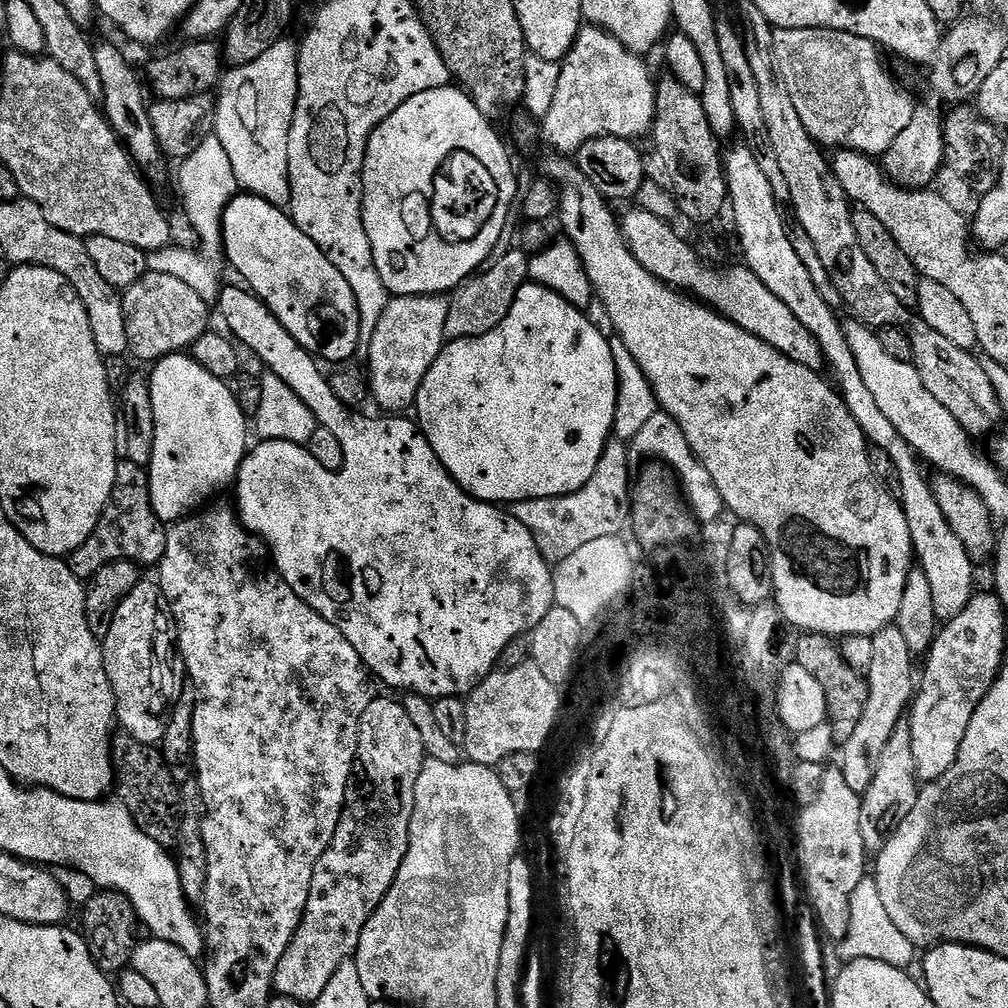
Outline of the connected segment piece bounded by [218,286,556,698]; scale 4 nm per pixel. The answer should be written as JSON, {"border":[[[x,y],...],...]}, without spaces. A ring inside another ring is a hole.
{"border":[[[224,286],[220,289],[218,305],[220,304],[221,318],[228,323],[227,331],[241,345],[244,343],[268,367],[267,371],[271,375],[286,382],[286,386],[290,386],[290,390],[294,390],[294,394],[298,394],[298,398],[302,398],[302,402],[306,402],[317,425],[330,430],[330,434],[334,434],[334,438],[338,438],[338,442],[342,442],[344,451],[344,467],[338,472],[331,472],[318,466],[318,462],[314,462],[307,447],[281,440],[266,440],[257,443],[257,448],[255,445],[240,463],[240,470],[234,481],[234,489],[236,488],[234,504],[238,509],[240,523],[249,532],[255,532],[268,545],[272,563],[276,565],[277,572],[288,583],[290,590],[294,590],[294,594],[298,594],[298,598],[302,598],[314,611],[322,614],[322,618],[326,618],[326,622],[338,626],[338,630],[342,630],[342,634],[346,634],[346,642],[350,642],[350,646],[354,646],[354,650],[358,650],[358,654],[364,659],[365,668],[379,683],[381,680],[382,683],[397,688],[400,694],[429,698],[467,697],[468,693],[474,691],[487,676],[492,675],[494,669],[499,665],[496,663],[499,662],[500,655],[507,650],[508,643],[518,639],[523,632],[524,635],[531,633],[532,629],[538,626],[538,622],[542,622],[542,618],[546,618],[546,614],[556,604],[554,582],[552,581],[554,572],[539,552],[534,534],[503,507],[485,504],[483,500],[475,500],[473,496],[468,495],[442,466],[442,462],[438,462],[438,454],[434,454],[430,442],[420,431],[415,419],[400,420],[404,418],[396,414],[380,414],[378,415],[380,417],[363,416],[363,411],[348,408],[340,402],[335,396],[334,390],[331,389],[329,377],[325,374],[323,376],[316,369],[317,357],[307,352],[292,337],[290,330],[286,330],[286,326],[282,326],[282,322],[278,322],[278,318],[256,297],[255,292],[244,286],[239,287]]]}

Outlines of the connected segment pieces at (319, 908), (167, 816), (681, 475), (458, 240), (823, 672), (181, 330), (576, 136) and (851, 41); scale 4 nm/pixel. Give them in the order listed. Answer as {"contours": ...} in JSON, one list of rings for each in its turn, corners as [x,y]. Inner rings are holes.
{"contours":[[[[372,699],[370,706],[366,706],[366,714],[362,714],[358,753],[359,767],[364,767],[368,775],[368,797],[353,808],[352,805],[345,807],[330,846],[316,864],[304,917],[286,954],[282,954],[282,962],[278,962],[278,970],[272,975],[272,983],[279,995],[301,1000],[305,1006],[311,1005],[322,994],[322,990],[326,990],[338,966],[349,963],[355,957],[366,922],[370,922],[374,910],[378,910],[386,898],[406,858],[410,822],[414,814],[414,790],[418,786],[418,774],[422,774],[425,759],[422,737],[414,722],[410,722],[410,714],[406,714],[403,703],[399,699]]],[[[120,730],[112,737],[112,771],[114,773],[114,792],[120,803],[126,805],[134,822],[154,842],[165,846],[177,843],[178,829],[182,819],[182,788],[171,776],[170,765],[164,760],[164,753],[159,747],[138,742],[129,732]]],[[[662,410],[656,411],[653,417],[642,426],[642,430],[629,443],[629,456],[633,461],[648,455],[648,458],[666,464],[675,474],[683,495],[692,509],[697,521],[702,524],[712,522],[721,516],[725,509],[724,499],[718,493],[710,472],[702,466],[700,460],[690,448],[681,426]]],[[[451,148],[440,160],[440,168],[432,172],[432,184],[428,184],[428,220],[432,220],[432,232],[436,237],[450,246],[469,244],[494,223],[496,208],[500,208],[500,200],[504,200],[504,192],[496,192],[500,184],[492,184],[492,168],[480,160],[480,156],[472,156],[468,148]]],[[[810,632],[799,637],[797,642],[795,663],[800,664],[814,678],[818,678],[818,686],[826,694],[828,703],[828,720],[837,741],[848,740],[854,730],[858,730],[858,722],[862,722],[864,703],[868,700],[868,681],[858,669],[850,666],[841,652],[841,645],[831,636],[820,636]]],[[[145,272],[134,286],[123,289],[124,321],[126,322],[126,338],[128,339],[128,352],[136,355],[140,360],[155,362],[164,356],[175,356],[191,349],[192,343],[202,338],[204,332],[209,331],[208,308],[209,301],[204,300],[182,278],[174,278],[174,274],[158,274],[157,272]]],[[[599,26],[581,27],[574,46],[560,64],[558,91],[554,94],[550,114],[542,118],[542,140],[556,154],[574,154],[586,142],[603,136],[639,141],[639,136],[647,137],[651,133],[652,124],[656,121],[656,83],[654,75],[644,64],[643,55],[631,52],[618,42],[618,38]]],[[[777,28],[774,50],[778,54],[778,66],[782,66],[782,78],[786,78],[786,86],[790,89],[790,98],[798,109],[798,118],[802,118],[802,126],[806,126],[812,139],[825,149],[863,152],[866,156],[880,158],[894,138],[910,126],[917,101],[912,100],[911,94],[884,69],[880,61],[881,49],[874,41],[842,30]]]]}

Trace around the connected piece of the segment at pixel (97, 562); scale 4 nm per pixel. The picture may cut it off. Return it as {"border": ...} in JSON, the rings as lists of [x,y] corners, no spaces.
{"border":[[[124,458],[117,463],[114,490],[104,513],[100,515],[94,534],[90,534],[84,545],[67,557],[66,563],[81,582],[91,581],[92,576],[102,570],[102,566],[115,560],[129,560],[137,566],[156,566],[164,557],[167,537],[165,525],[161,524],[152,509],[147,471],[141,465]]]}

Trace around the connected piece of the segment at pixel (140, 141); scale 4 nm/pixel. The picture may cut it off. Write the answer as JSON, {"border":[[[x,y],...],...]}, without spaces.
{"border":[[[97,43],[95,50],[94,62],[98,62],[98,74],[102,78],[102,113],[105,119],[116,132],[117,139],[126,145],[132,163],[137,169],[144,172],[146,170],[152,176],[162,175],[164,168],[160,163],[165,163],[166,157],[150,122],[149,105],[144,104],[145,85],[142,80],[140,85],[131,62],[114,45]]]}

